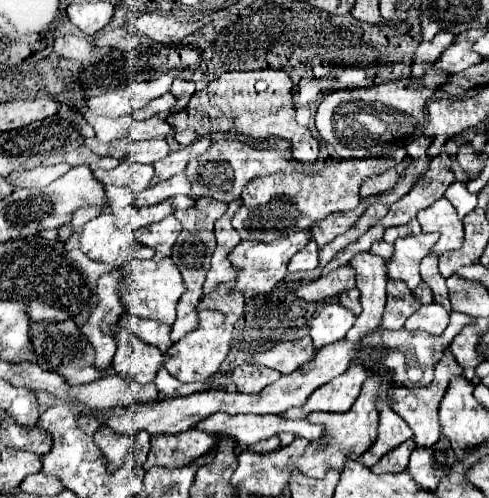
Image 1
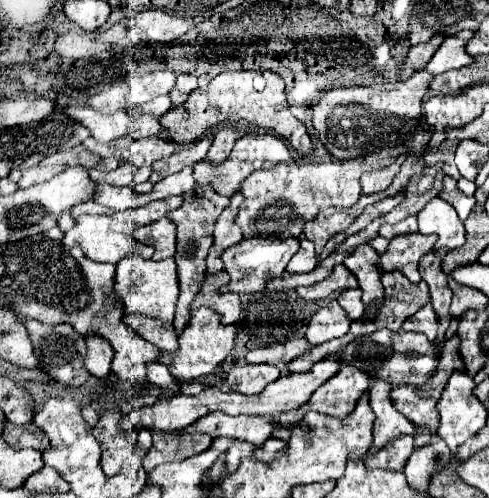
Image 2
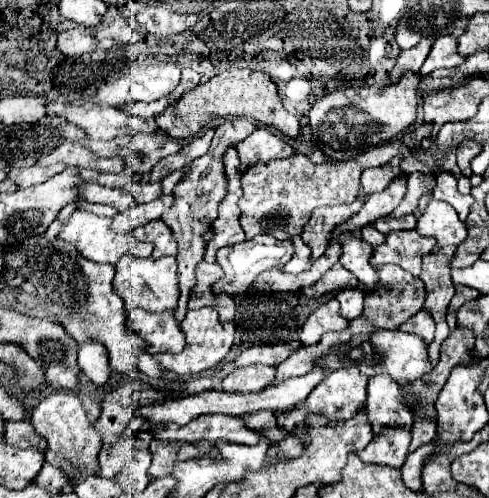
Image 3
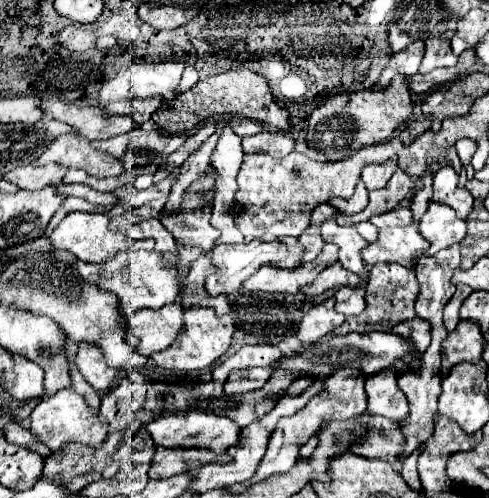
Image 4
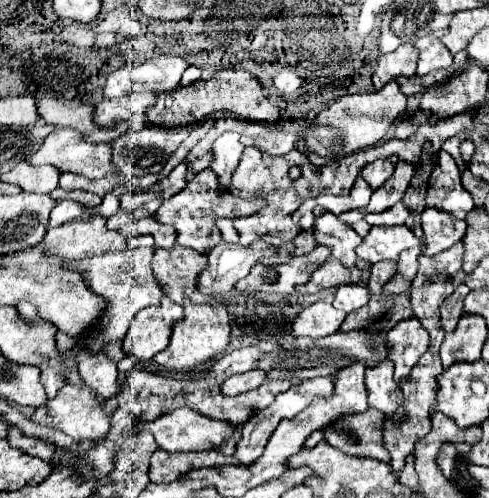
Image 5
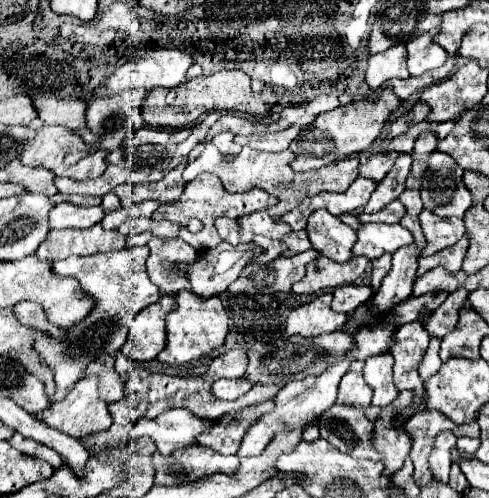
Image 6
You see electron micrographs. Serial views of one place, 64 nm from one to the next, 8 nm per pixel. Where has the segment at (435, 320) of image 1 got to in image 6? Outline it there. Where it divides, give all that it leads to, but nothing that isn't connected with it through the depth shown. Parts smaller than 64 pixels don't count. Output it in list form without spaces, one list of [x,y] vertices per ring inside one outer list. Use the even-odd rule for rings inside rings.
[[[414,320],[414,322],[402,324],[402,326],[396,328],[396,332],[394,332],[394,346],[390,346],[386,350],[396,360],[394,362],[394,384],[396,384],[396,388],[398,390],[414,390],[414,398],[418,398],[418,404],[420,404],[420,396],[422,396],[424,384],[422,384],[416,368],[418,368],[418,364],[420,364],[420,360],[422,360],[422,356],[424,356],[424,352],[428,348],[428,340],[430,340],[430,336],[424,330],[424,326],[418,320]]]

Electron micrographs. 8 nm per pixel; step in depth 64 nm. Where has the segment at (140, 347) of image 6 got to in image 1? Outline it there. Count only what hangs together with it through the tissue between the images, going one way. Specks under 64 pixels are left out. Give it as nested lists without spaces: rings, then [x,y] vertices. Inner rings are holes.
[[[124,314],[124,316],[120,316],[120,326],[126,328],[128,332],[132,332],[134,336],[138,336],[140,340],[144,340],[146,344],[156,346],[160,352],[166,352],[172,346],[170,326],[162,324],[158,320],[140,318],[134,314]]]

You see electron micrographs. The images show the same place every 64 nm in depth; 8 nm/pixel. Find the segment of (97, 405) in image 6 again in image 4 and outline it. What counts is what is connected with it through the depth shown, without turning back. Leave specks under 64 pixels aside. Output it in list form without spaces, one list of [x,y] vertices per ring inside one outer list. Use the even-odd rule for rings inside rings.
[[[64,388],[64,390],[56,392],[54,396],[46,396],[44,400],[40,400],[38,406],[32,410],[30,420],[32,420],[30,430],[52,450],[52,454],[62,452],[62,448],[70,442],[100,448],[100,444],[104,442],[104,436],[106,436],[106,428],[102,426],[100,418],[92,414],[92,410],[86,406],[84,398],[78,392],[74,392],[72,388]]]

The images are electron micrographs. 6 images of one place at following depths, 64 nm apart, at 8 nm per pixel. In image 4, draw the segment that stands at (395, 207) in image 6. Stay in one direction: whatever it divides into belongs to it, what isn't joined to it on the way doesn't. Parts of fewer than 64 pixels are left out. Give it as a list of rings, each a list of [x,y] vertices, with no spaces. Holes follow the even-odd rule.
[[[396,206],[394,210],[374,216],[370,220],[376,228],[386,228],[386,226],[410,226],[412,224],[412,210],[408,206]]]

